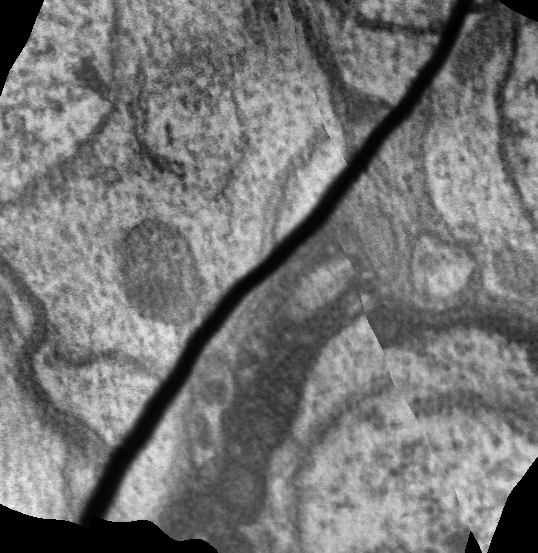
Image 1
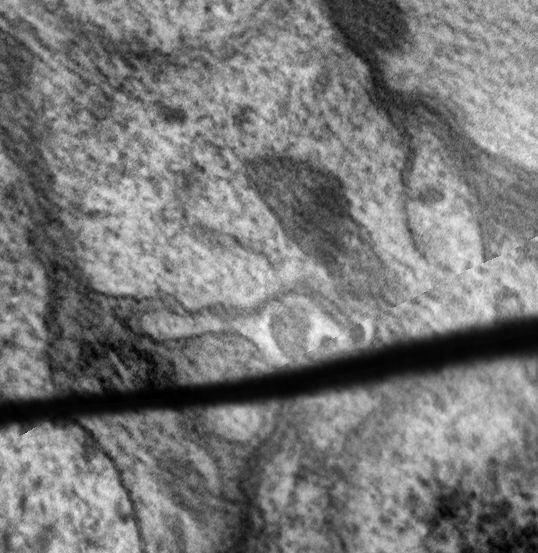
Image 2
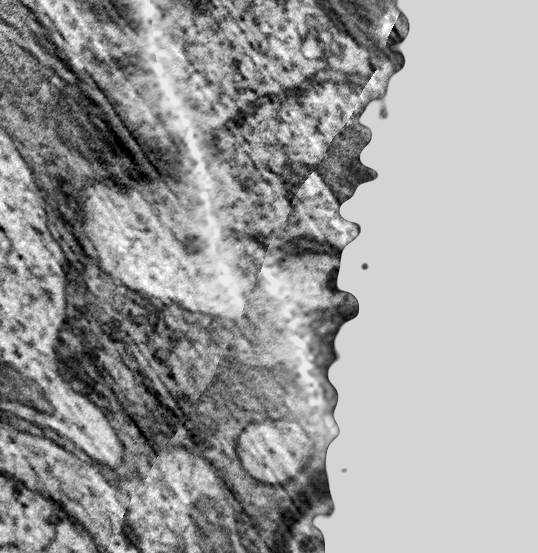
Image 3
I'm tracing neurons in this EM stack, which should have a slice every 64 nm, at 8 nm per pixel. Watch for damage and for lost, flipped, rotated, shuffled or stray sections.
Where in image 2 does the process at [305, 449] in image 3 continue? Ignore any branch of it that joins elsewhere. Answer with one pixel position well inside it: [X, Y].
[235, 411]

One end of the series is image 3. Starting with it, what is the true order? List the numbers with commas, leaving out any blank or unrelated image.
3, 2, 1

